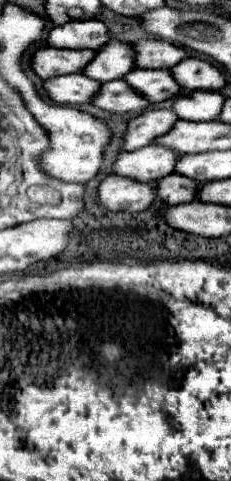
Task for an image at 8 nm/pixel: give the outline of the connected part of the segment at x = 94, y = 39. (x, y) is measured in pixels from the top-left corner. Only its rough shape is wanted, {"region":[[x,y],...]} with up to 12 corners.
{"region":[[75,20],[55,26],[47,44],[75,48],[63,42],[99,50],[109,42],[101,20]]}

